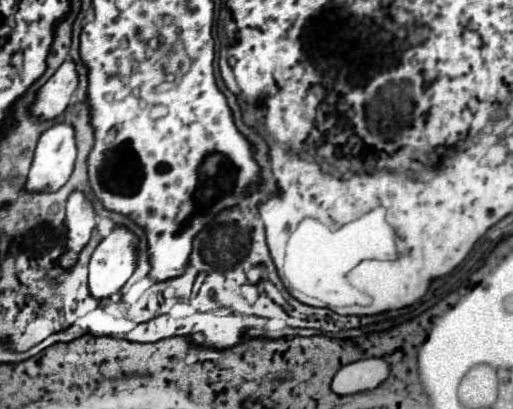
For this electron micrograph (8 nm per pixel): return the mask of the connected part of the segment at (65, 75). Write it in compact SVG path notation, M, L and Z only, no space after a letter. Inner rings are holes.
M67 58L59 70L49 78L49 82L39 90L37 100L33 104L35 116L41 118L57 118L71 102L71 96L79 84L79 74L75 62Z

